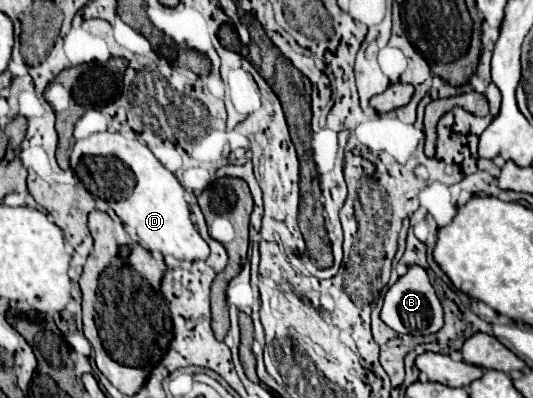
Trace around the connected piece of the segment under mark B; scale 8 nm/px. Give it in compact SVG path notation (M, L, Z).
M411 266L405 276L401 276L387 292L381 320L401 334L433 334L443 326L443 308L429 282L427 272L421 266Z

